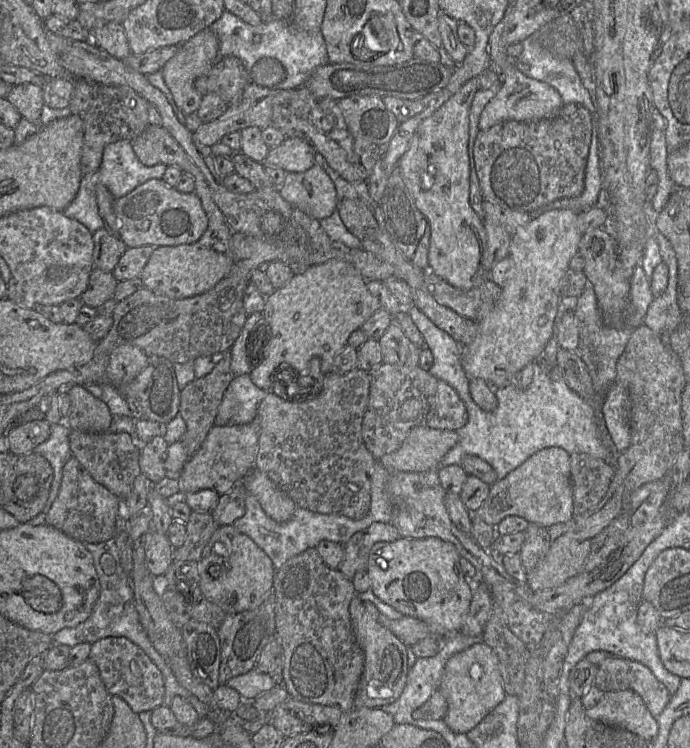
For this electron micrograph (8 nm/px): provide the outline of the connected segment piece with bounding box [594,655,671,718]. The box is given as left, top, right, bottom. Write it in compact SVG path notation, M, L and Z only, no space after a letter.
M614 655L598 665L594 684L604 693L619 690L636 692L655 718L662 713L671 698L667 688L648 667Z

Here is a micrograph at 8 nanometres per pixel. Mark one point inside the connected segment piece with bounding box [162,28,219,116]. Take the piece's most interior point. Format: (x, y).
(196, 57)

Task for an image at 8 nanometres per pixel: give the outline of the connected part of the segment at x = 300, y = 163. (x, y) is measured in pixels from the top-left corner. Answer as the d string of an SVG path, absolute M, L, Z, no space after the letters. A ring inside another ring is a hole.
M286 137L278 146L270 148L261 164L281 168L286 172L304 172L315 164L315 151L303 139Z

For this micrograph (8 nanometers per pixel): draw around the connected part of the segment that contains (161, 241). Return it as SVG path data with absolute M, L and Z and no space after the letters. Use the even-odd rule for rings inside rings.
M149 179L127 195L115 199L114 210L119 222L118 236L127 247L191 244L201 238L208 225L208 219L199 197L194 192L182 193L175 187L167 185L163 179Z

